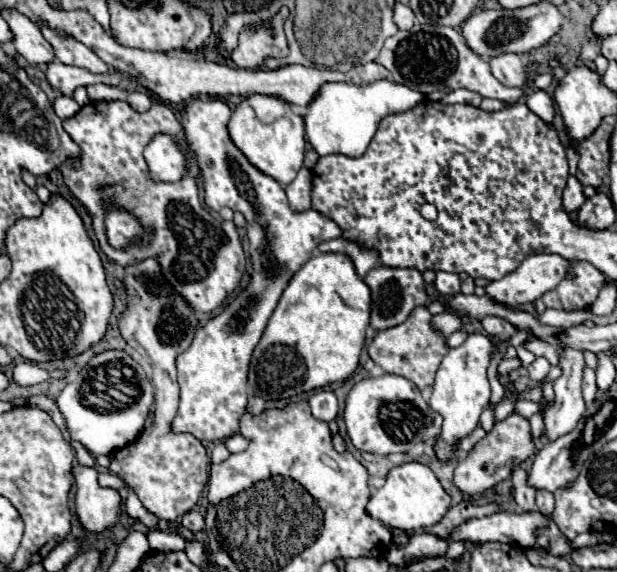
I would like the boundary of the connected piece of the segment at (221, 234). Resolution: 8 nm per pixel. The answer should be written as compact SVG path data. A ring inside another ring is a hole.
M122 100L88 102L78 110L78 114L64 120L64 130L82 148L82 156L78 160L64 162L60 172L72 194L92 214L94 230L106 256L120 266L156 256L172 290L176 290L192 306L192 310L216 310L236 290L246 272L246 256L238 230L234 222L214 218L210 210L200 202L196 188L196 162L192 162L188 178L168 184L154 182L150 178L148 164L142 156L148 138L152 138L156 130L168 130L168 134L176 134L176 130L180 130L176 114L162 102L154 102L146 112L138 112ZM104 200L108 200L116 210L126 208L126 212L140 220L140 226L154 230L150 242L146 246L130 244L122 250L110 246L104 226Z

